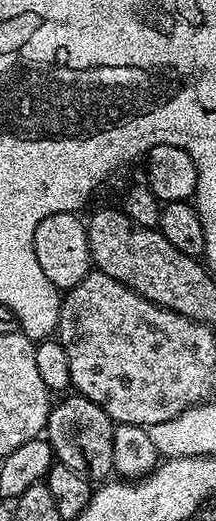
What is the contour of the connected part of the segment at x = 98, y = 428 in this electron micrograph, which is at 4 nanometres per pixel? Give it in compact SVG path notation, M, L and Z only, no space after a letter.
M71 393L63 398L67 397L68 399L63 399L60 403L58 400L52 406L47 418L45 438L50 443L56 460L69 465L73 473L81 473L92 481L106 480L115 469L113 465L115 423L107 416L105 409L101 409L84 395Z

